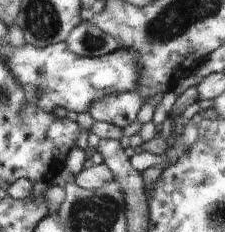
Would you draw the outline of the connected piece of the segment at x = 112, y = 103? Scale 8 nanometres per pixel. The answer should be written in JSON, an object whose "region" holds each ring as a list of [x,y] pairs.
{"region":[[[135,90],[132,93],[106,96],[93,103],[88,112],[96,121],[124,129],[135,122],[143,103],[144,98]]]}

